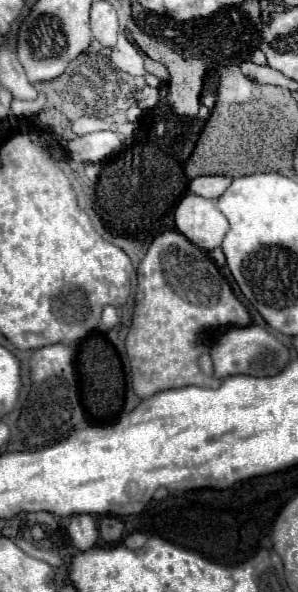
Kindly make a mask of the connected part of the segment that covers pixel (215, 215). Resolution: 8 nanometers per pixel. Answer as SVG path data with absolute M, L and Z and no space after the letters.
M189 193L175 209L177 229L197 247L211 251L221 245L229 231L229 221L213 199Z

